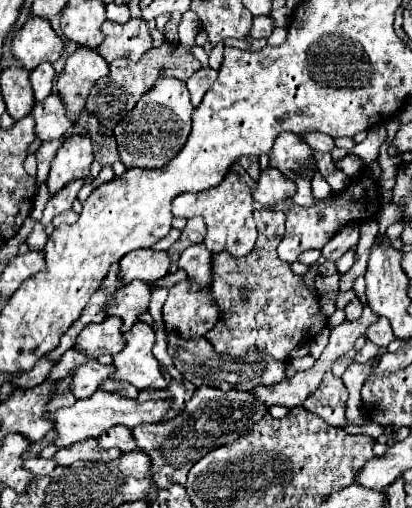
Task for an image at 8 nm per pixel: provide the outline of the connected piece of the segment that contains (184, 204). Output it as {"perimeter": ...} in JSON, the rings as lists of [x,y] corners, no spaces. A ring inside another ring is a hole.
{"perimeter":[[[235,166],[227,178],[209,190],[203,192],[183,192],[173,198],[173,216],[193,218],[201,216],[207,226],[205,246],[213,254],[229,252],[231,256],[247,256],[257,240],[257,230],[253,222],[253,192],[257,182],[239,166]]]}

